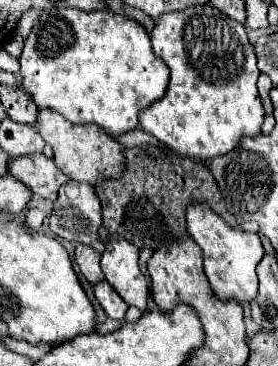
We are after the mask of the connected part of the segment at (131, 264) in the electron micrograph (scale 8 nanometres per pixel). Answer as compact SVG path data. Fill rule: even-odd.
M108 241L102 253L102 271L106 281L120 293L120 297L138 307L140 311L148 309L148 281L138 265L138 249L128 241Z

